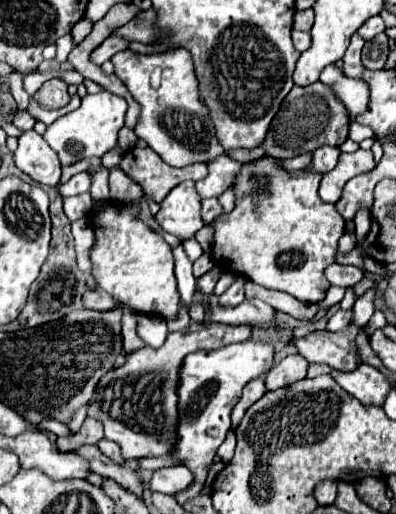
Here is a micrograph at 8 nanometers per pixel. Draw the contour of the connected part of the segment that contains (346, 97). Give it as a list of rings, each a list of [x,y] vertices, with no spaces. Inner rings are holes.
[[[329,65],[323,71],[321,81],[327,87],[333,87],[335,95],[341,99],[341,103],[349,111],[351,119],[365,113],[365,107],[369,107],[369,85],[363,79],[345,77],[343,71],[339,71],[335,65]]]

